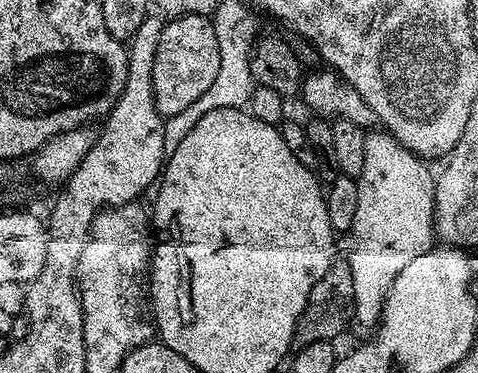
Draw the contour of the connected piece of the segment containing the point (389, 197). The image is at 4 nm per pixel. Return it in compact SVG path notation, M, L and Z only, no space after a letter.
M374 129L369 132L364 141L364 169L362 174L357 176L357 183L359 189L359 208L356 209L354 225L352 228L352 236L354 240L351 241L350 247L354 252L348 256L348 262L352 269L352 285L356 285L356 301L354 302L354 323L357 326L370 327L370 329L377 328L382 321L382 307L386 303L388 297L388 289L392 285L392 281L396 281L396 277L400 273L400 269L404 269L404 265L410 264L411 261L416 261L416 257L420 257L424 252L431 250L435 246L436 236L434 233L434 184L436 182L435 176L430 175L430 171L425 162L419 159L410 151L404 149L404 145L400 145L394 140L393 135L387 133L382 129Z

